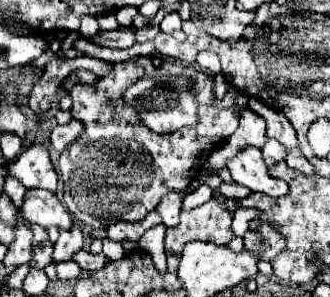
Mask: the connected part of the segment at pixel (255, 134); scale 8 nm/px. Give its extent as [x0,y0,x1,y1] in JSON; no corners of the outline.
[209,108,267,168]

